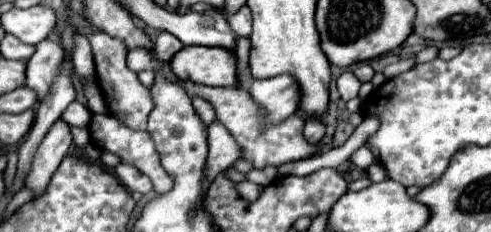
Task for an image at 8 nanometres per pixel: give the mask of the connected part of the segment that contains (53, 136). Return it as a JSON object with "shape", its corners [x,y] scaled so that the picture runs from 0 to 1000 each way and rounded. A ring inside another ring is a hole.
{"shape":[[[120,504],[116,530],[108,530],[84,608],[75,668],[67,685],[67,720],[55,754],[55,806],[67,815],[71,849],[92,823],[92,806],[104,780],[108,737],[116,737],[124,685],[136,668],[141,634],[149,616],[145,547]]]}

